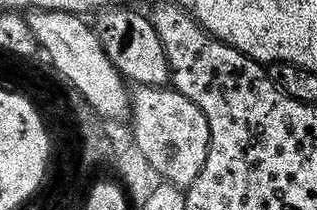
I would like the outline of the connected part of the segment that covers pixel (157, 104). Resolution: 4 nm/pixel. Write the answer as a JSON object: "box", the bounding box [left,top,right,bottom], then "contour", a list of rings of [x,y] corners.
{"box":[131,86,211,177],"contour":[[[138,86],[131,99],[131,115],[135,117],[133,140],[136,143],[147,150],[155,147],[161,154],[169,151],[173,153],[176,165],[188,177],[200,175],[209,160],[211,133],[206,113],[193,100],[171,87]]]}

